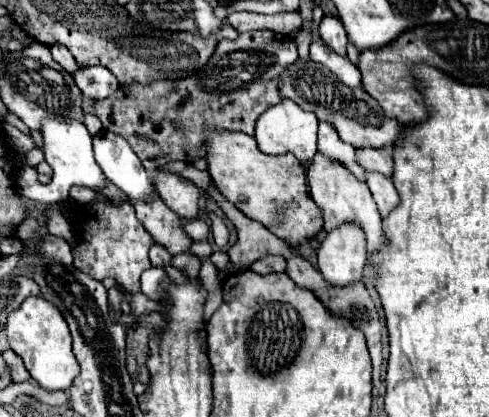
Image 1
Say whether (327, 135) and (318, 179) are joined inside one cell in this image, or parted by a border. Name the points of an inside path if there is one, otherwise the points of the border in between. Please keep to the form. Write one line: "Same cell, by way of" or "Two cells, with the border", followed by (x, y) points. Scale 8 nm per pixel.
Two cells, with the border (318, 151), (321, 152), (321, 154), (328, 156), (329, 158), (339, 160), (339, 162), (342, 162), (359, 180), (365, 182)

